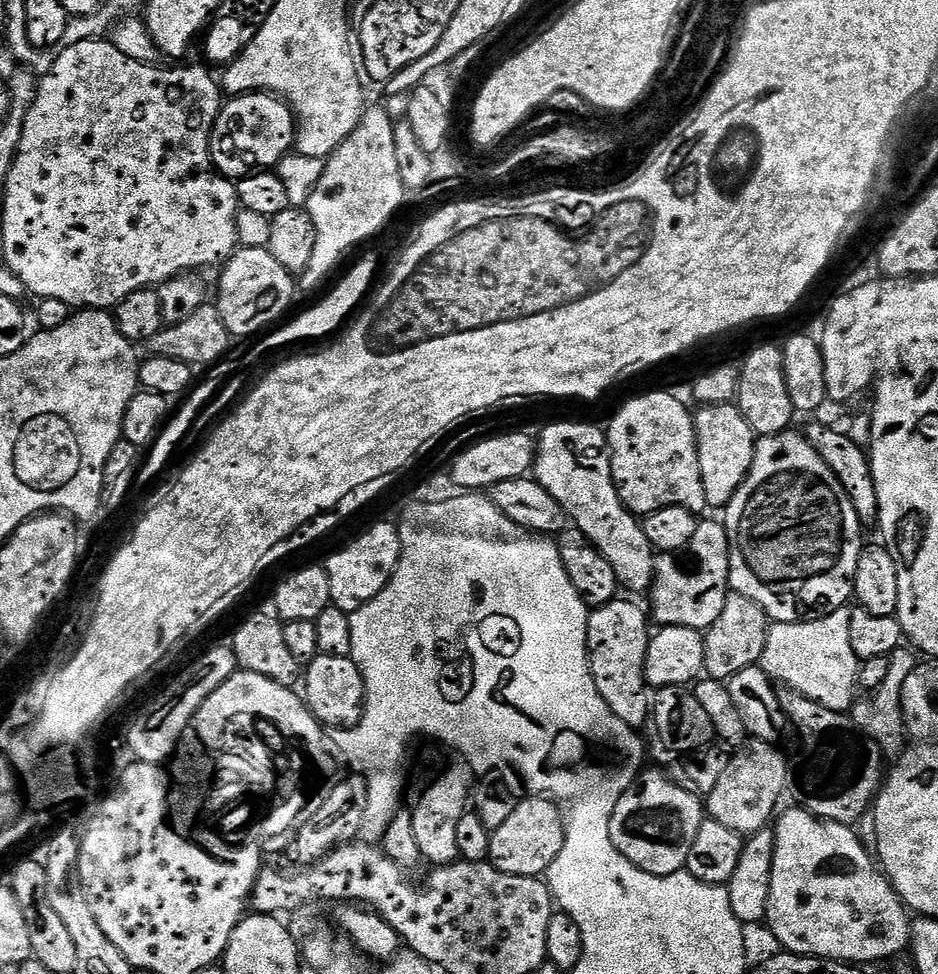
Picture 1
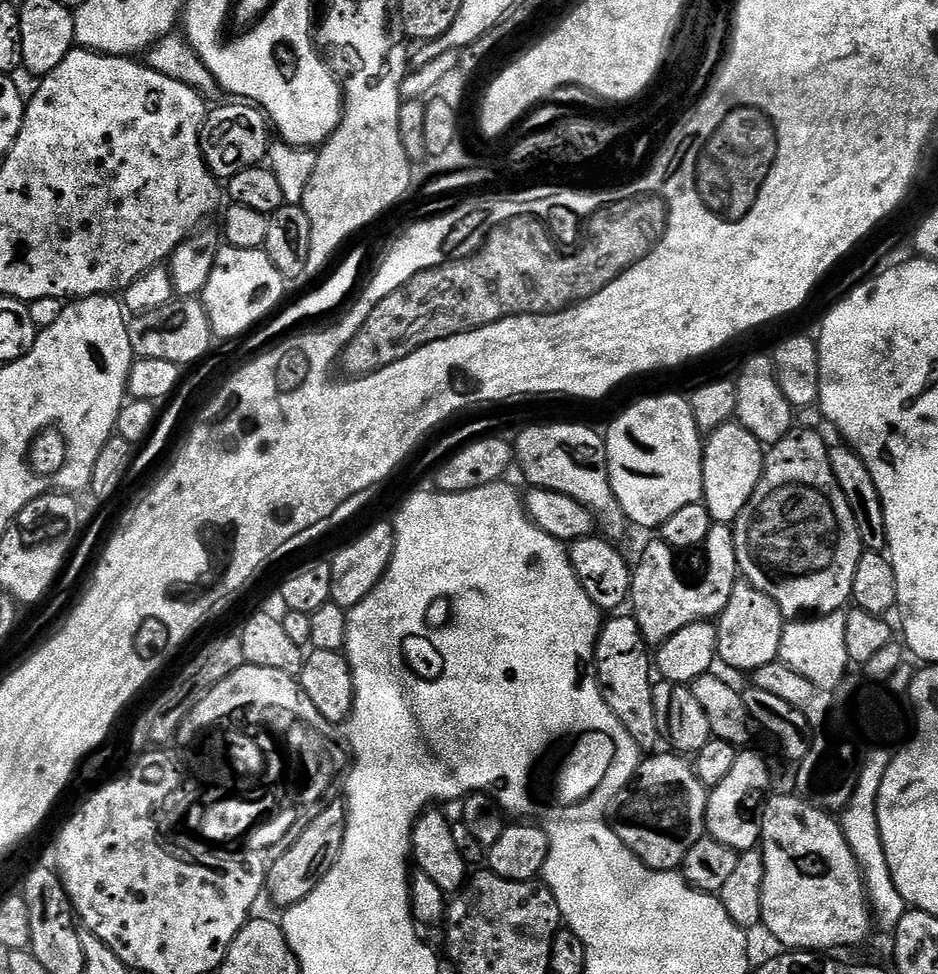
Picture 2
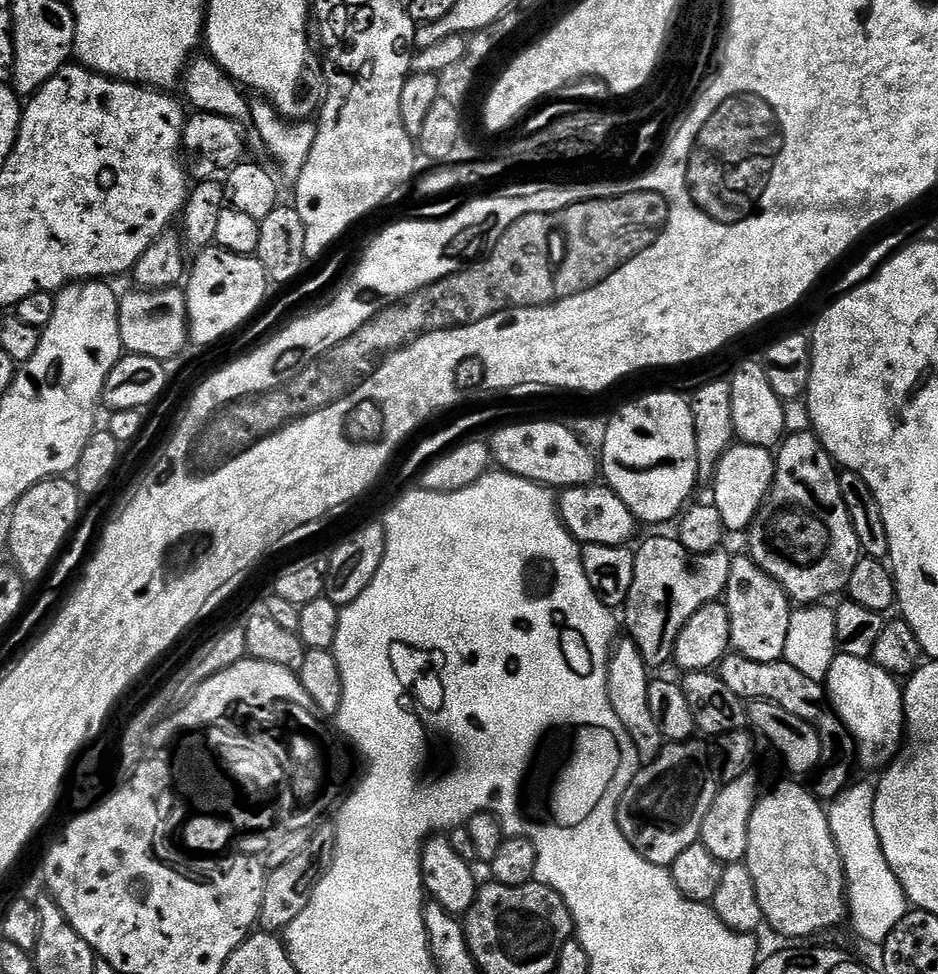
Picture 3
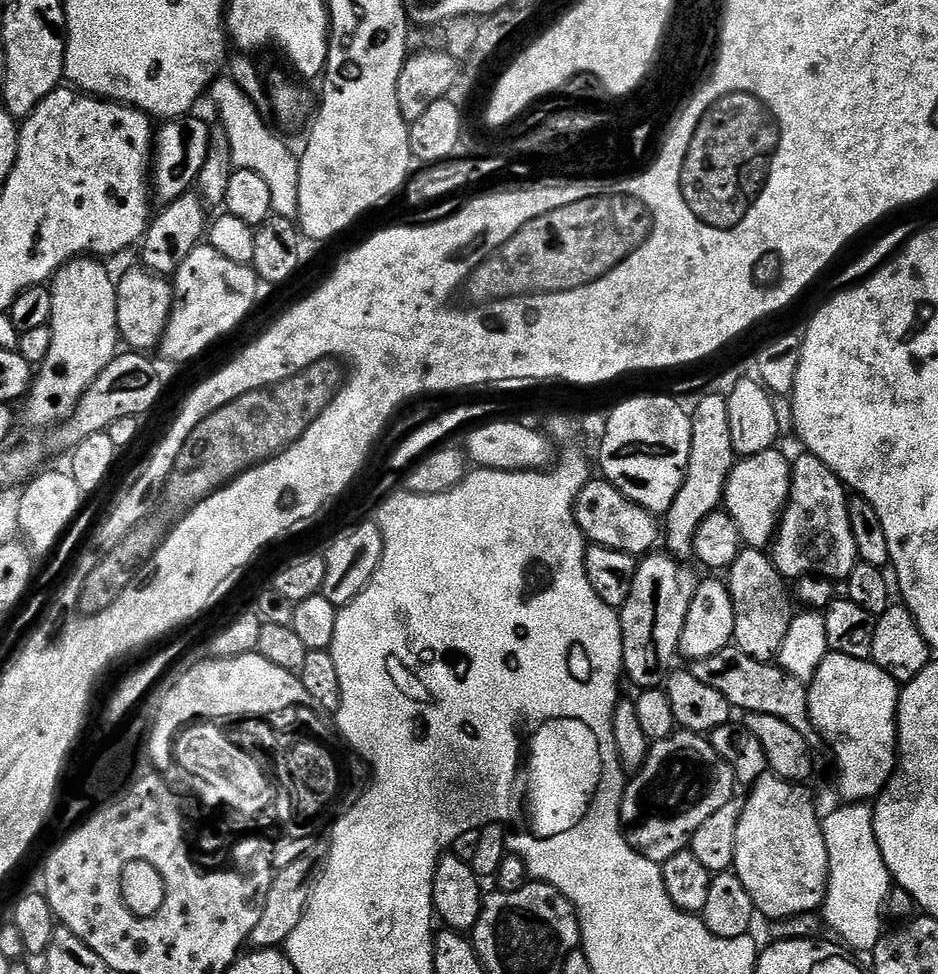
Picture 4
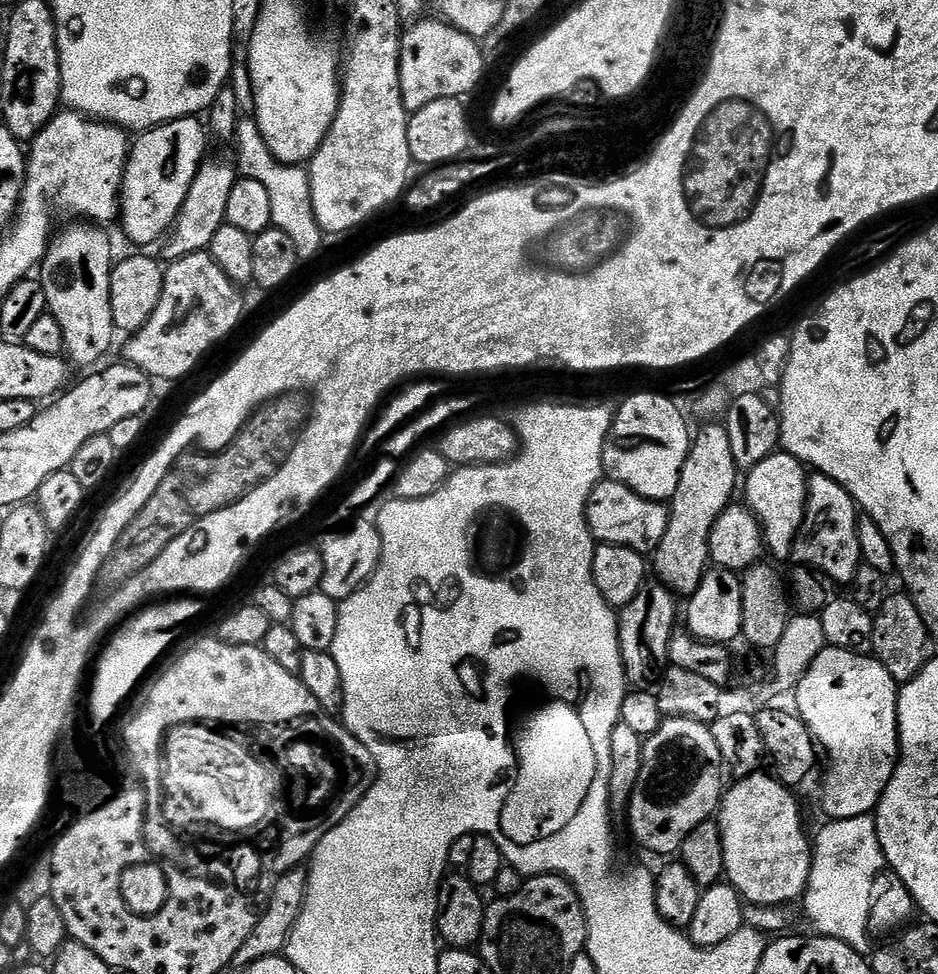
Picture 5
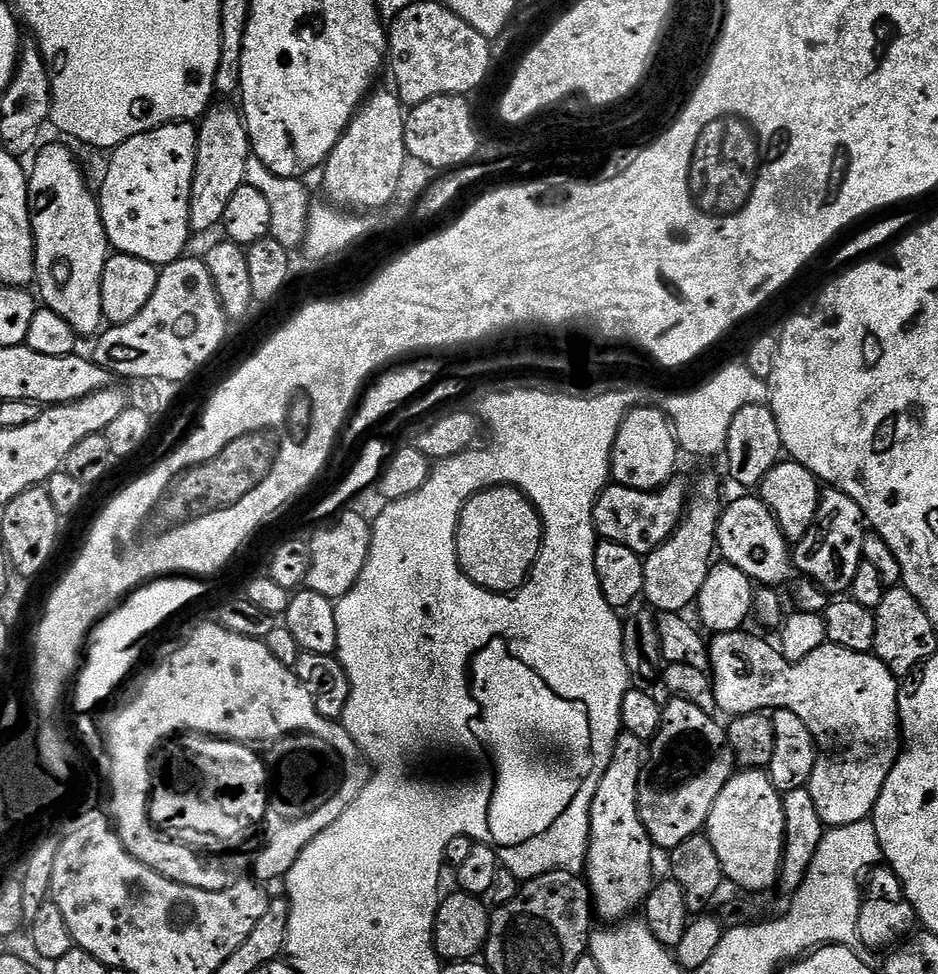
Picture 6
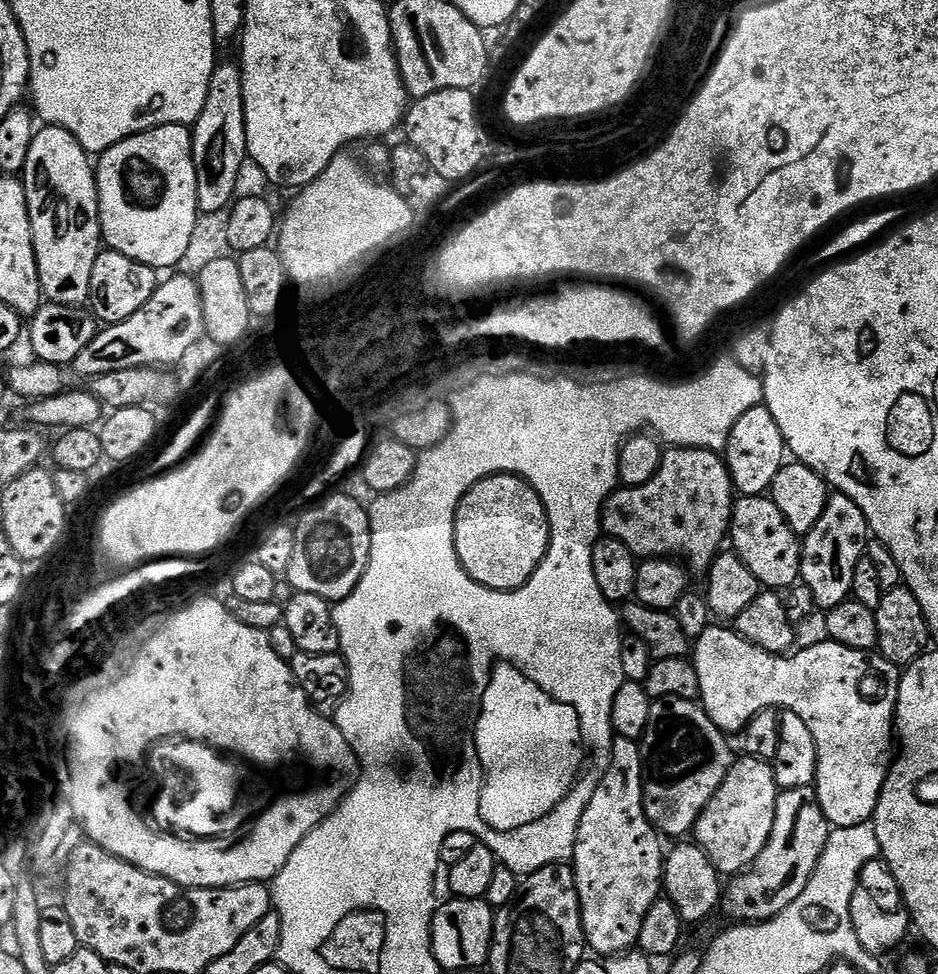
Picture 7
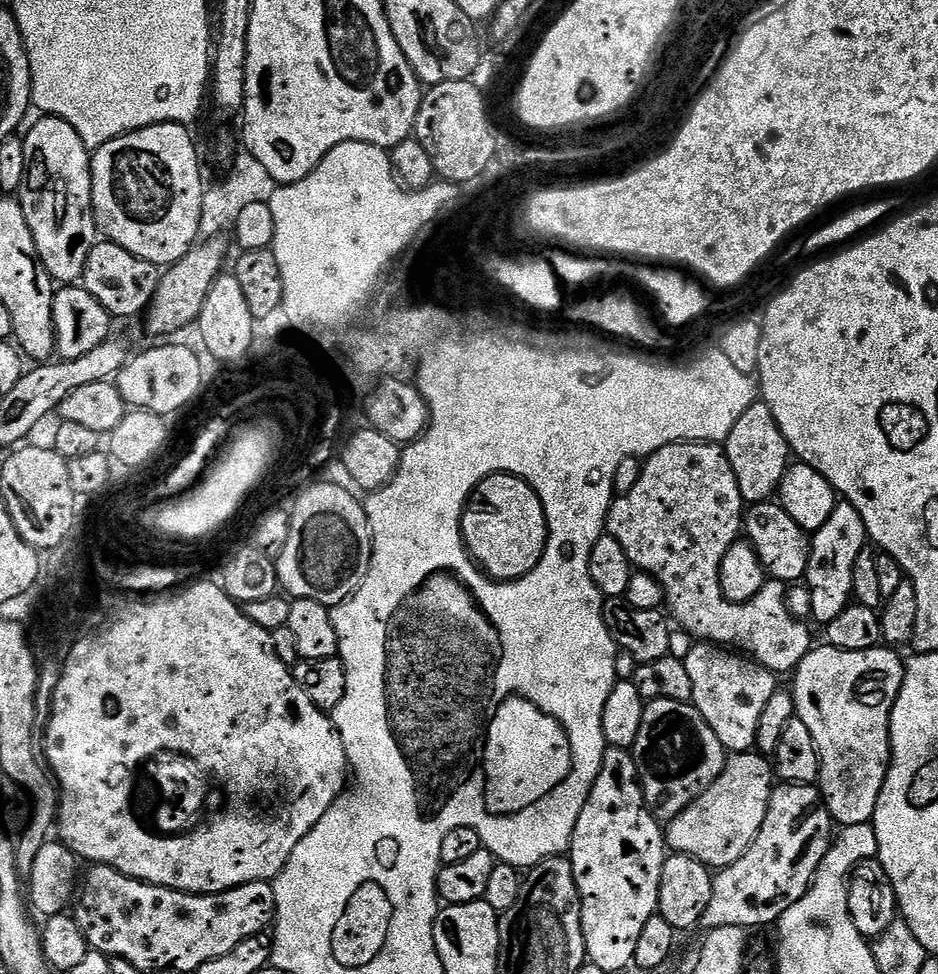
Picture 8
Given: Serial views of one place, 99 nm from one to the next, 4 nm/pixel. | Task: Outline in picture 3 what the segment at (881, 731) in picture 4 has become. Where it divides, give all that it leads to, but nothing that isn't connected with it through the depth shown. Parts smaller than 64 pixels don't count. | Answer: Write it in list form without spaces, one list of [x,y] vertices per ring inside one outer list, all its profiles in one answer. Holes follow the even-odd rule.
[[[837,654],[828,671],[826,700],[852,735],[862,767],[883,770],[896,759],[906,735],[903,715],[898,714],[902,688],[897,677],[887,675],[871,662]]]

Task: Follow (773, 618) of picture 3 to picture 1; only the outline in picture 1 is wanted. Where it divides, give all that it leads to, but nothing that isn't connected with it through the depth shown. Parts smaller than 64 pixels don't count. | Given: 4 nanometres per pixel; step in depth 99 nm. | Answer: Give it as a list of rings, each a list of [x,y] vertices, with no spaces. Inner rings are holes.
[[[729,591],[722,612],[705,631],[704,672],[709,679],[728,681],[733,674],[757,665],[765,650],[770,621],[765,612],[750,598]]]

